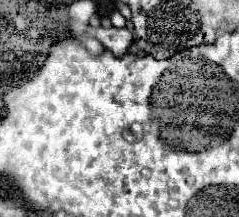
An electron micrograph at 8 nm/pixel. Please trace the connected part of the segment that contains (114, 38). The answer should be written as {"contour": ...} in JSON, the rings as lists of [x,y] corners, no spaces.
{"contour":[[[89,27],[87,35],[99,39],[99,43],[101,43],[105,49],[109,49],[113,55],[125,55],[125,53],[129,53],[131,43],[133,43],[133,33],[131,33],[129,29]]]}

